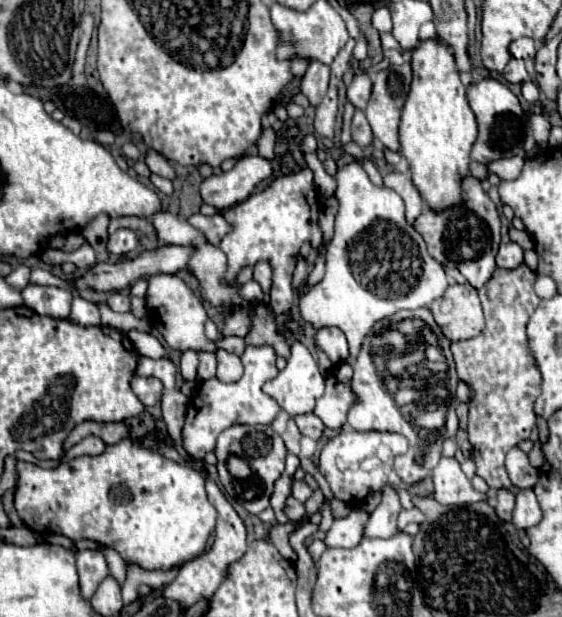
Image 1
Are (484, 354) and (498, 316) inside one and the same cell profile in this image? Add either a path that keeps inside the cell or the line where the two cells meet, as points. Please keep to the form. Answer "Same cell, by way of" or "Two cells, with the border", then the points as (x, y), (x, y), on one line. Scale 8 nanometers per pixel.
Same cell, by way of (492, 343), (508, 326)

